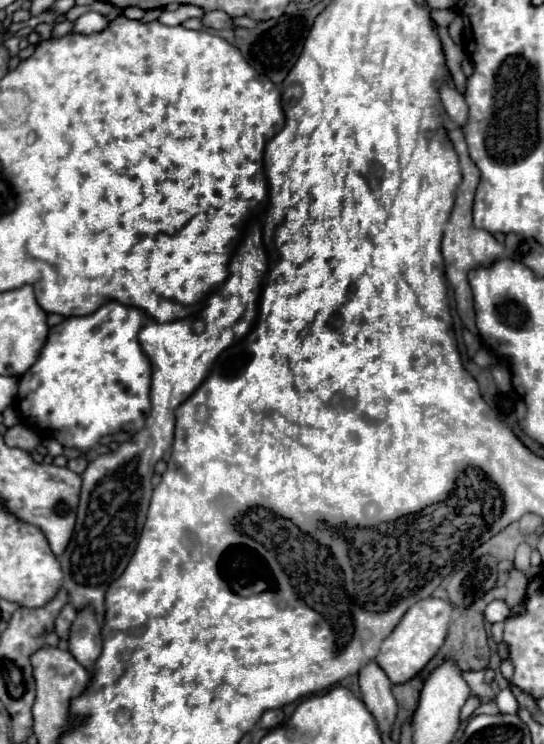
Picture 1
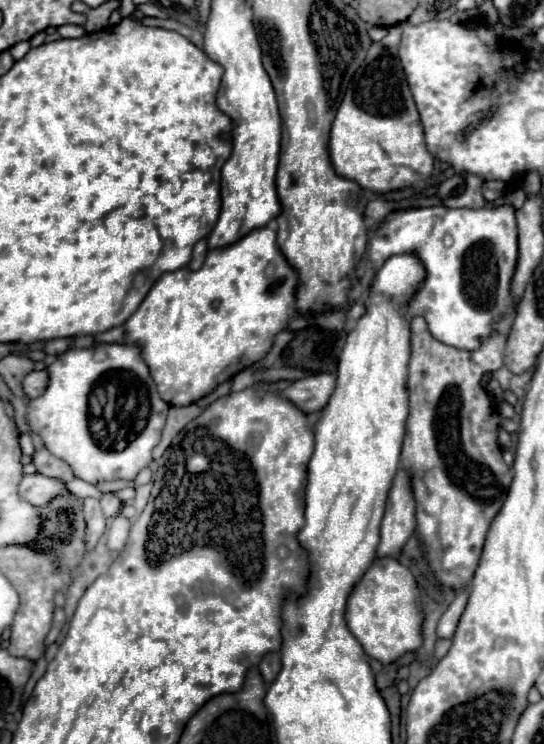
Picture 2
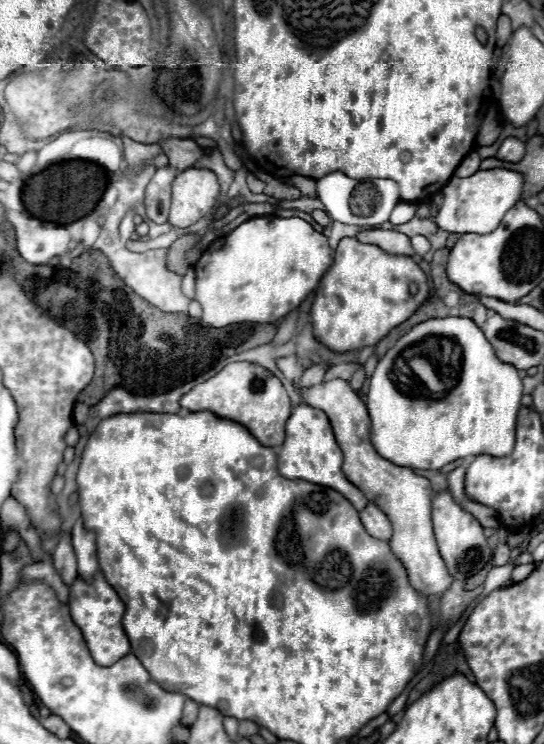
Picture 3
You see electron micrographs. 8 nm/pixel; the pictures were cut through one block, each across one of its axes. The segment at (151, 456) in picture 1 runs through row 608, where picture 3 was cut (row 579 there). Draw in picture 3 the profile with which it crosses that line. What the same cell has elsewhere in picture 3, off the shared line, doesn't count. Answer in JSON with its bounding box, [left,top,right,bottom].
[70,574,130,666]

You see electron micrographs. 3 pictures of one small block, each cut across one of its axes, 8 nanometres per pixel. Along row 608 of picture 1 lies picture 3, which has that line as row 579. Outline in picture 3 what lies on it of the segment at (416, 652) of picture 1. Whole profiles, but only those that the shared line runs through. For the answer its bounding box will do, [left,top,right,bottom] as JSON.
[298,380,452,598]

